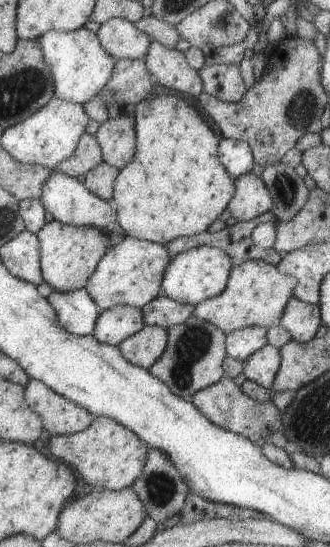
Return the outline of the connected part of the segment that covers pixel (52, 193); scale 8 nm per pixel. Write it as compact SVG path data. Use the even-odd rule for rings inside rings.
M50 170L49 176L42 182L38 201L42 204L46 213L52 215L52 219L76 227L100 228L109 235L111 245L116 245L126 237L118 225L116 210L112 209L107 201L101 200L86 189L78 179L70 177L64 172Z

